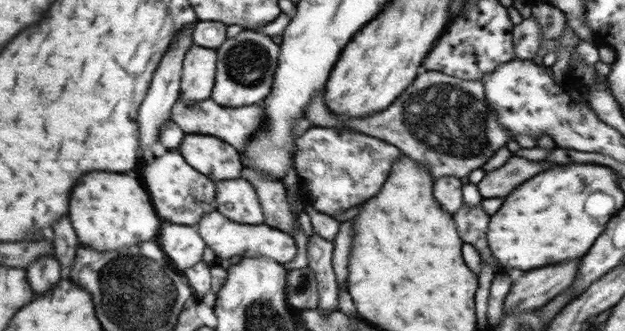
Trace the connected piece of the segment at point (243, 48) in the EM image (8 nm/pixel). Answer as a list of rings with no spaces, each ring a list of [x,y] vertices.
[[[244,29],[235,38],[229,38],[218,51],[218,76],[214,101],[221,106],[244,108],[263,104],[270,97],[278,74],[282,46],[271,36],[253,29]]]

